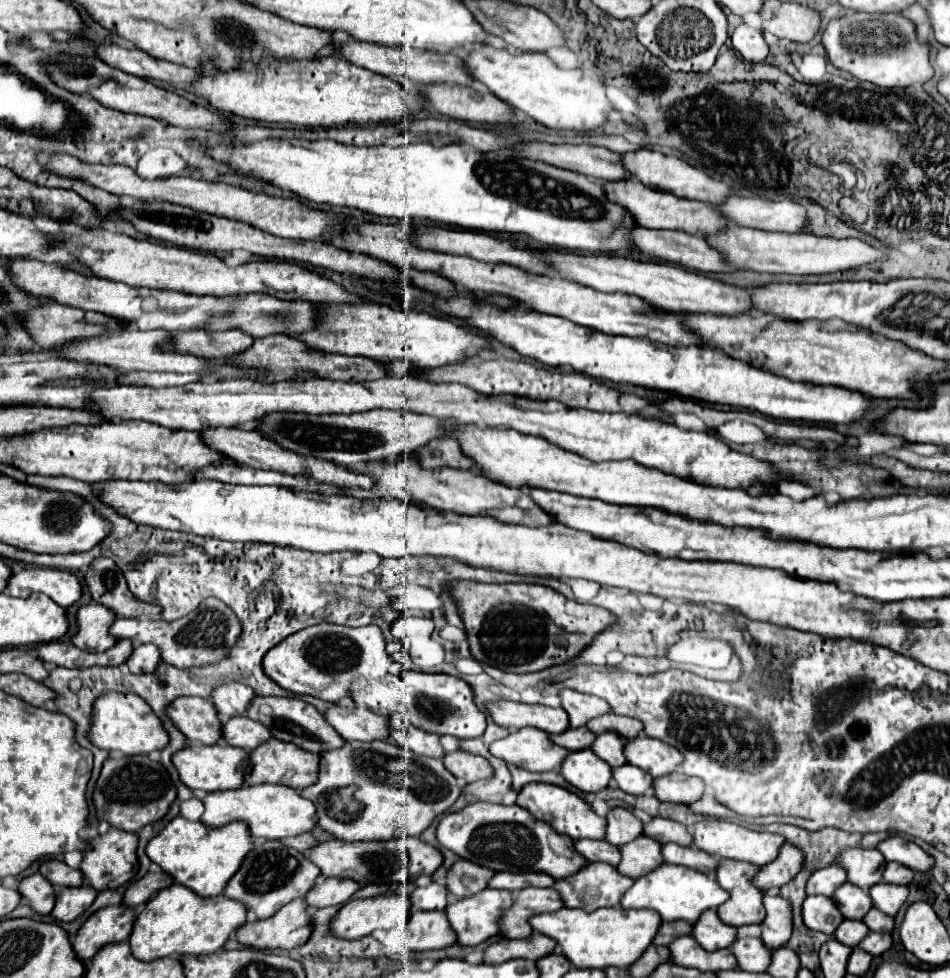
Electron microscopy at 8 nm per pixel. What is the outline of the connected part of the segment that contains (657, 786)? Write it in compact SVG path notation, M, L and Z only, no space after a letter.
M668 774L654 780L654 796L664 802L692 804L704 794L704 782L686 774Z

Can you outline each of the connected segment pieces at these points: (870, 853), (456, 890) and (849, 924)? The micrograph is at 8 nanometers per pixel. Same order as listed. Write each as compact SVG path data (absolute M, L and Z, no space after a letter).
M846 848L838 854L836 864L848 872L848 880L864 890L870 890L874 884L882 882L884 856L878 850L866 848Z
M458 860L448 872L448 890L452 898L468 898L484 890L492 874L496 874L496 870L488 870L486 866L476 866L474 862L468 860Z
M844 920L836 930L836 940L854 948L858 946L858 942L862 942L862 938L866 938L866 934L868 926L864 926L862 920Z

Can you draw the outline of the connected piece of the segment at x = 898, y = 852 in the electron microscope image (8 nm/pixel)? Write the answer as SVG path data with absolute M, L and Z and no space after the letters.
M902 836L886 838L884 842L878 844L878 850L886 856L886 860L894 860L916 872L930 872L934 868L934 858L926 854L918 844Z

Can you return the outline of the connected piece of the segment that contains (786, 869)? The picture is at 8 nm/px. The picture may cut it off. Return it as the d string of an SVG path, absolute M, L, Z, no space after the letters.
M786 842L780 848L780 856L774 862L760 868L760 872L754 876L754 884L764 892L772 886L784 886L800 872L800 866L804 866L802 862L804 862L802 850Z

